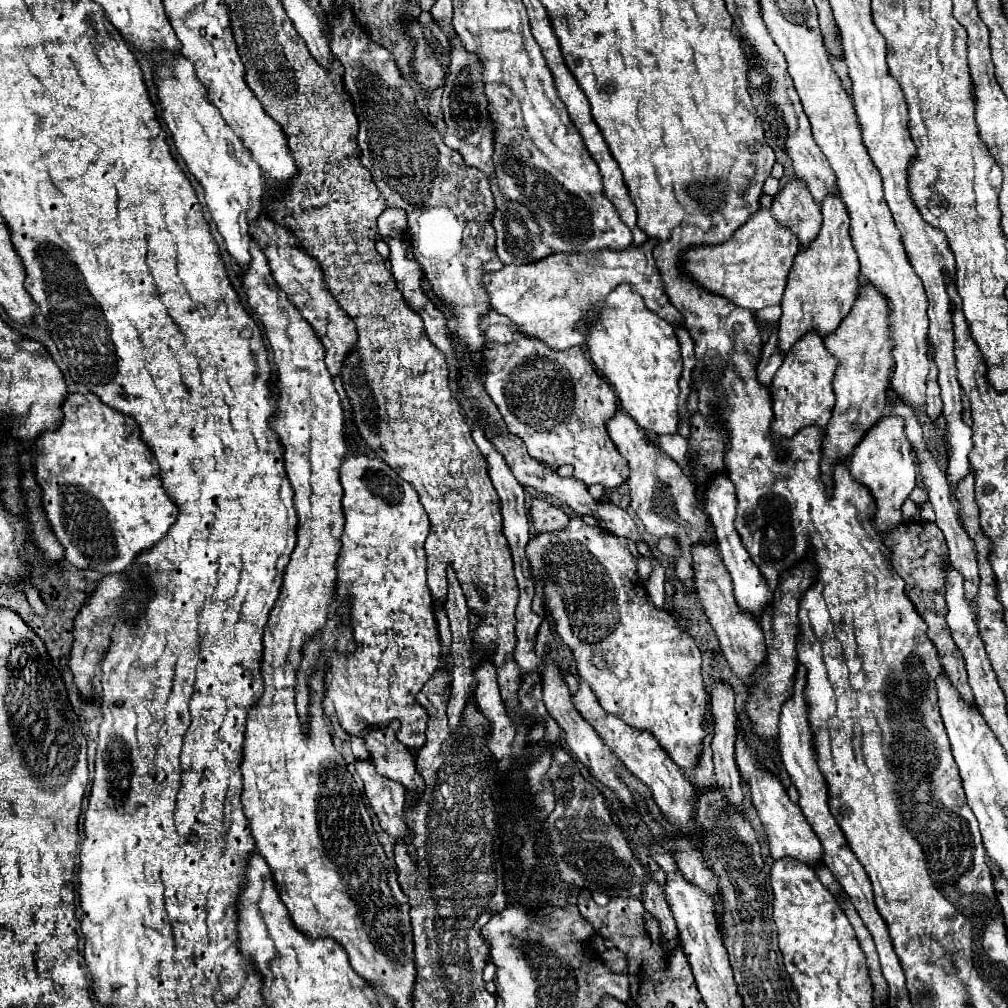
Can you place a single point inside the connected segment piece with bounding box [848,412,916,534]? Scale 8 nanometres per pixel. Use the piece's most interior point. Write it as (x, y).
(883, 461)

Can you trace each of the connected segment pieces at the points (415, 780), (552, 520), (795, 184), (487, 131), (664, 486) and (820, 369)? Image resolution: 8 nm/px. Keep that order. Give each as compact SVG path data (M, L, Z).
M374 728L366 736L366 748L376 764L378 774L400 782L408 790L424 788L422 776L416 772L412 752L396 738L396 728Z
M544 500L532 502L530 518L532 518L532 526L538 532L558 532L558 530L566 528L570 522L570 518L560 508L556 508Z
M792 178L784 184L784 188L774 196L770 212L778 222L796 232L802 246L816 236L822 224L820 206L800 178Z
M452 36L452 52L450 52L450 74L444 84L444 94L442 94L442 112L444 120L448 126L448 132L444 136L444 142L456 150L468 166L478 168L486 176L492 176L492 128L486 120L486 100L484 100L484 90L480 84L480 64L464 52L464 46L460 44L458 36Z
M616 412L614 418L608 420L608 434L616 444L616 450L626 458L630 468L628 488L630 506L644 524L646 532L652 536L674 536L680 548L680 554L674 558L674 574L676 580L686 588L688 594L694 594L694 568L692 568L692 550L698 544L716 546L714 530L704 514L702 506L696 498L696 486L690 476L682 472L682 468L660 450L648 446L646 432L624 412Z
M806 332L804 338L800 338L784 358L784 364L778 368L778 372L772 378L772 408L774 408L774 422L772 432L774 438L792 438L800 428L818 424L826 428L832 408L834 408L834 396L832 396L832 376L838 368L836 356L832 356L818 332Z

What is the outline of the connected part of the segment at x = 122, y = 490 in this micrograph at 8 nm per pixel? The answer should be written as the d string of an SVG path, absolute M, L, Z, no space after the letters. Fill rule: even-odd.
M70 394L64 404L62 404L62 422L58 424L56 430L50 430L50 432L42 432L38 438L36 438L36 448L38 448L38 456L34 458L34 468L36 468L36 482L38 486L42 488L42 508L44 508L44 514L46 514L46 520L50 522L52 526L52 532L56 534L58 542L64 546L64 556L70 564L74 564L76 568L88 568L88 570L96 570L100 574L116 574L116 572L124 572L134 560L136 556L142 552L142 550L148 550L152 548L166 532L168 528L176 522L176 516L178 516L178 508L176 504L168 498L168 494L164 492L162 484L160 484L160 468L158 468L158 462L156 458L152 456L150 448L142 442L140 438L140 428L138 424L130 418L130 416L124 416L120 412L116 412L114 408L106 406L104 402L98 400L98 396L94 394Z

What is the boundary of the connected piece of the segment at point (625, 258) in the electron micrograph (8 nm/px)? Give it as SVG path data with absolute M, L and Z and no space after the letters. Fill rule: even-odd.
M654 240L636 248L630 244L622 252L600 250L580 254L550 254L530 264L510 264L498 272L484 272L482 282L490 296L490 308L508 316L528 338L538 338L552 350L564 350L584 344L584 314L602 300L616 284L632 282L646 306L670 324L682 326L680 312L670 304L656 262L652 258Z

